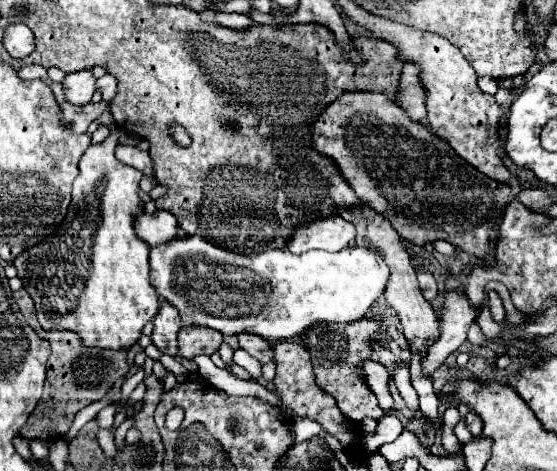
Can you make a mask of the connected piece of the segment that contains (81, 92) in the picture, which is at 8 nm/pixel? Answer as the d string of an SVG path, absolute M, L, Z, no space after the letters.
M91 70L71 72L63 80L63 88L65 88L65 98L71 104L77 104L77 106L87 104L95 92L95 76Z

